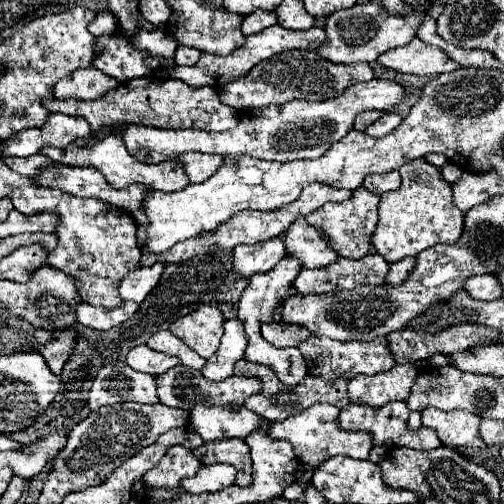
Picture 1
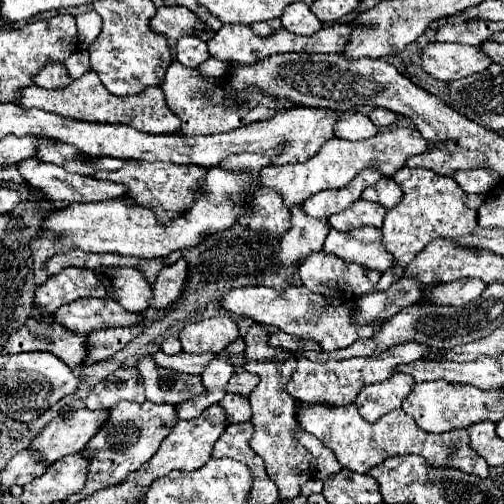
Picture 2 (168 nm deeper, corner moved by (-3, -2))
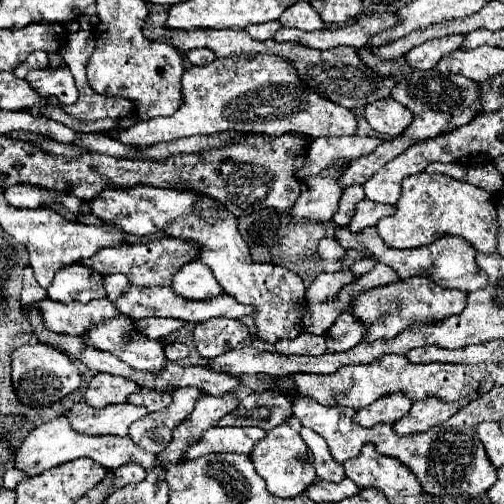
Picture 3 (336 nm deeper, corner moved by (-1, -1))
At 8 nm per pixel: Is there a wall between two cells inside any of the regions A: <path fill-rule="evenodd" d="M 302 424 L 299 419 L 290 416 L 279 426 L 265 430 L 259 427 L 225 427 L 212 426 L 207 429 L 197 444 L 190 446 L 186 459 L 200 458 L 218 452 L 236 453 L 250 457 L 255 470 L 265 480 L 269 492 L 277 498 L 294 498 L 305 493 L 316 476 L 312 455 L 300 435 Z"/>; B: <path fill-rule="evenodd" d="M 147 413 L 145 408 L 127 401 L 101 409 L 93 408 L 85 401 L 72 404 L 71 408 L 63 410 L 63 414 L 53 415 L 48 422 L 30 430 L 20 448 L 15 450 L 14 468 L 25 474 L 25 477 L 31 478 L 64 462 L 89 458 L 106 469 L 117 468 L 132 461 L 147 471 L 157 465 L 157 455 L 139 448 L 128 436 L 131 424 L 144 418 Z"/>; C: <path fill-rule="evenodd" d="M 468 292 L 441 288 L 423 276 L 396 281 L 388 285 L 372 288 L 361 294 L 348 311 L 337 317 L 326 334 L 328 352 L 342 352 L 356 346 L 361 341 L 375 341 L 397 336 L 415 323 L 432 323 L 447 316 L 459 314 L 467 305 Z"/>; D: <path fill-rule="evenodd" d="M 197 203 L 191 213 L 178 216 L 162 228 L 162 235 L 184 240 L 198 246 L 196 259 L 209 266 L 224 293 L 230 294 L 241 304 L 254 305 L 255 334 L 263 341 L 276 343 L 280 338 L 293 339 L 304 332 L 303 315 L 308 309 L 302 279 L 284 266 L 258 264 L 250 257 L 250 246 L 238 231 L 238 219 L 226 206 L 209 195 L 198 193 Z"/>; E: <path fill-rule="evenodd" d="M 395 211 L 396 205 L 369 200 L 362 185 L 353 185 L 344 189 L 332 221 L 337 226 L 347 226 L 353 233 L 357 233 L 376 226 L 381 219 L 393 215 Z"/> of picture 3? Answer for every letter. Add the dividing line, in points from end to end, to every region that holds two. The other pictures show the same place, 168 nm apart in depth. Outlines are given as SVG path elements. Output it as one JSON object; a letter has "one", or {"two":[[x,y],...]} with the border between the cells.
{"A":{"two":[[266,432],[253,446],[250,451],[250,457]]},"B":{"two":[[62,414],[68,420],[70,427],[79,433],[85,435],[112,434],[127,436]]},"C":{"two":[[348,311],[358,316],[368,326],[368,331],[363,338],[364,340]]},"D":"one","E":{"two":[[365,197],[356,205],[352,218],[348,223],[349,226]]}}

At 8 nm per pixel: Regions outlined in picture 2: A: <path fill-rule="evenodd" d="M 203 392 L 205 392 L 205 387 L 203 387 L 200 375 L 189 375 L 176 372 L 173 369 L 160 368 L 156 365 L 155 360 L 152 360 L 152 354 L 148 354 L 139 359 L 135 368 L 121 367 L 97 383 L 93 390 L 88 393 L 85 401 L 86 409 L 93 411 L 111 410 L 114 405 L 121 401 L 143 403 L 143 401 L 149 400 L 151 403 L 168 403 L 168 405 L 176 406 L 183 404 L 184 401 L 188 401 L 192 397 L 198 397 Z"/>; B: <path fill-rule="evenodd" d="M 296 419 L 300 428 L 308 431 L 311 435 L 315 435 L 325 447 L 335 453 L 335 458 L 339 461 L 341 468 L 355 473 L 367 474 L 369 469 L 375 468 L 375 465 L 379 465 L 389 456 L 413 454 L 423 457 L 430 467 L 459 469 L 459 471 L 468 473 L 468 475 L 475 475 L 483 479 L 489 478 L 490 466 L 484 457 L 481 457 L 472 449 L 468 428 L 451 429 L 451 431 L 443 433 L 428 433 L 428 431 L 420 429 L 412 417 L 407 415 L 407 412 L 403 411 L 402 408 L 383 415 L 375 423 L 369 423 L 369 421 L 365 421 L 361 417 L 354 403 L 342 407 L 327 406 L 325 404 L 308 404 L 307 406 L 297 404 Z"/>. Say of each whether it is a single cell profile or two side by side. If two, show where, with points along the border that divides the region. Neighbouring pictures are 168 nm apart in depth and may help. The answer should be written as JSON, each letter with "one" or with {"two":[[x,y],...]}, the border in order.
{"A":{"two":[[136,367],[138,376],[142,381],[146,399]]},"B":"one"}

